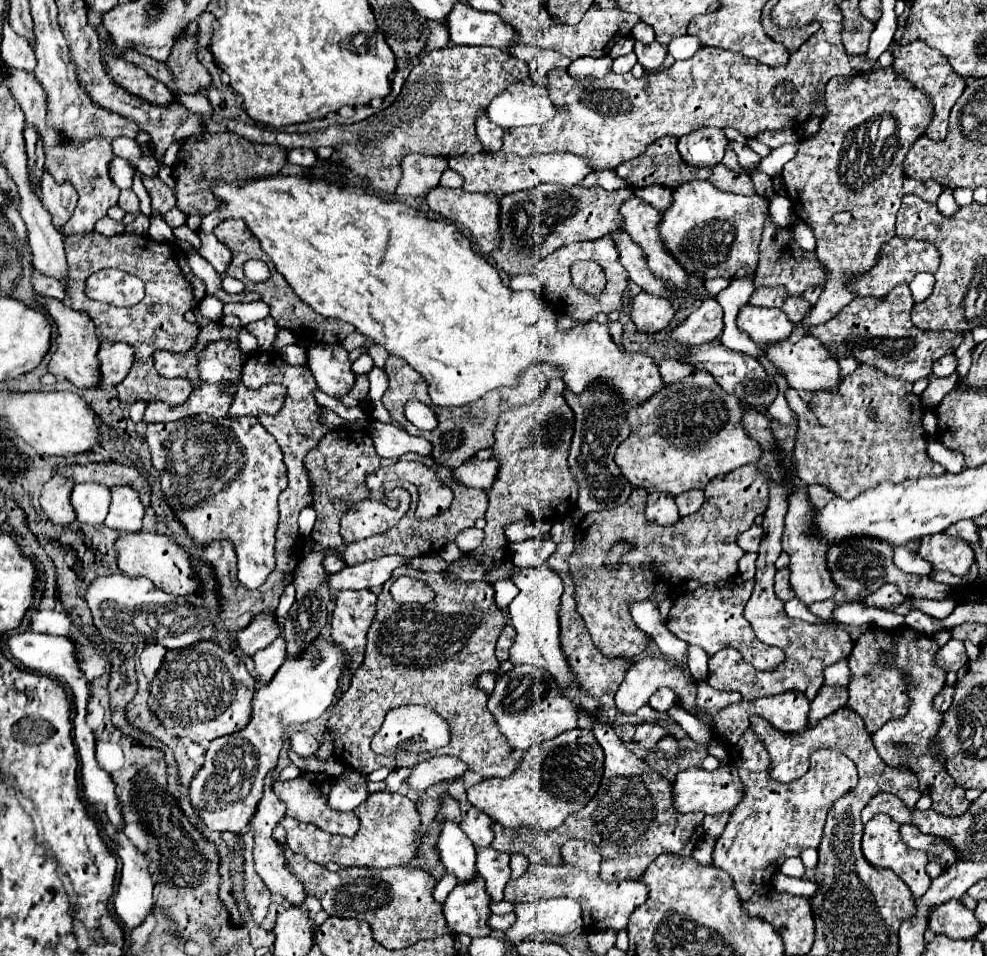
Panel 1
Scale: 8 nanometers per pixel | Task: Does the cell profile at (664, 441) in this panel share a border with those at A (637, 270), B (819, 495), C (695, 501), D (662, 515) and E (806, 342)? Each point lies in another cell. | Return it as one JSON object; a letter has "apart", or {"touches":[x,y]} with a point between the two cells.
{"A":"apart","B":"apart","C":{"touches":[689,490]},"D":{"touches":[662,491]},"E":"apart"}

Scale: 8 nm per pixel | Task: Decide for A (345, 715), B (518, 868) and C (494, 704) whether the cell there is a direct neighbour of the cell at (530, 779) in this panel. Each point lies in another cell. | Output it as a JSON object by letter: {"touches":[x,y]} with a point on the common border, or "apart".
{"A":{"touches":[504,776]},"B":"apart","C":{"touches":[551,739]}}

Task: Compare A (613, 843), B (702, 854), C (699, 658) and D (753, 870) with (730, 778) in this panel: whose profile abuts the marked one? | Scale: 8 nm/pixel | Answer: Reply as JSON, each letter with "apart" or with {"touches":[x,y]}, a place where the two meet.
{"A":{"touches":[676,810]},"B":"apart","C":"apart","D":{"touches":[740,781]}}

